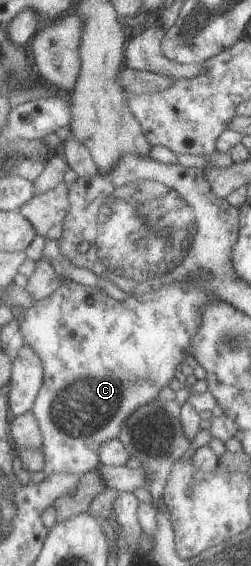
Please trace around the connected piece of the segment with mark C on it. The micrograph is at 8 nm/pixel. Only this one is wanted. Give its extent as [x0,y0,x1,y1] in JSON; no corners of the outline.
[17,282,220,474]

